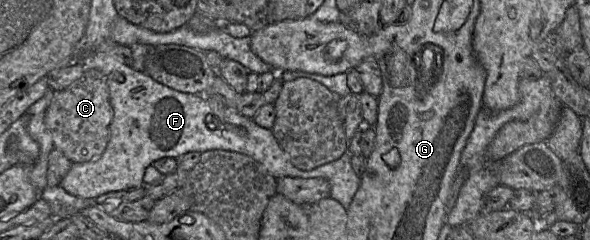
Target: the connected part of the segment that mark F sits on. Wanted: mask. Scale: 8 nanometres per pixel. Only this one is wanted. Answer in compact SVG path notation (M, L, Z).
M93 52L83 58L81 62L85 63L86 69L95 68L100 70L106 77L107 77L107 83L109 84L109 89L118 89L120 91L119 98L115 98L116 101L116 113L113 114L113 119L110 124L110 138L109 142L106 146L106 149L104 152L97 158L92 159L90 161L86 162L74 162L72 163L72 166L68 173L64 176L64 178L61 180L60 185L70 194L86 198L86 199L96 199L97 197L106 194L108 192L112 191L122 191L122 190L129 190L133 188L137 188L144 185L143 176L145 173L145 170L148 166L152 165L152 163L158 159L161 159L163 157L170 157L175 159L180 159L184 154L192 151L197 151L199 153L203 153L207 150L212 149L218 149L218 150L227 150L227 151L234 151L239 152L245 155L248 155L252 157L254 160L260 162L264 167L268 170L268 172L275 177L276 179L282 178L282 177L296 177L296 178L317 178L321 177L328 181L330 185L330 192L329 197L337 200L346 210L349 208L353 197L355 193L357 192L359 186L360 186L360 177L356 175L354 172L352 165L351 165L351 155L349 152L345 152L343 155L341 155L337 160L334 160L332 162L326 163L324 165L321 165L319 167L316 167L312 170L300 170L296 168L291 160L289 155L280 147L278 142L276 141L272 130L271 129L265 129L259 125L257 125L253 119L247 118L243 115L241 115L236 109L225 107L223 110L213 110L207 103L206 97L202 97L196 94L191 93L183 93L179 92L177 90L171 89L157 81L155 81L152 77L150 77L145 71L138 71L132 68L131 66L127 65L123 62L123 65L120 65L119 62L111 59L110 57L103 55L103 54L94 54Z

